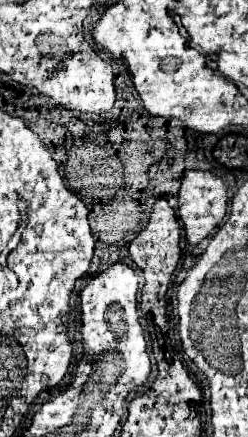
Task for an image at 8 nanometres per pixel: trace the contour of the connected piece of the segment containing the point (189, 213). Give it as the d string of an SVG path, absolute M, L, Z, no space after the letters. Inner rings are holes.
M188 170L184 174L182 186L178 192L178 214L190 244L198 244L200 240L204 240L222 222L222 218L226 216L226 204L228 204L226 186L218 176L214 176L212 172L200 172L200 170Z

